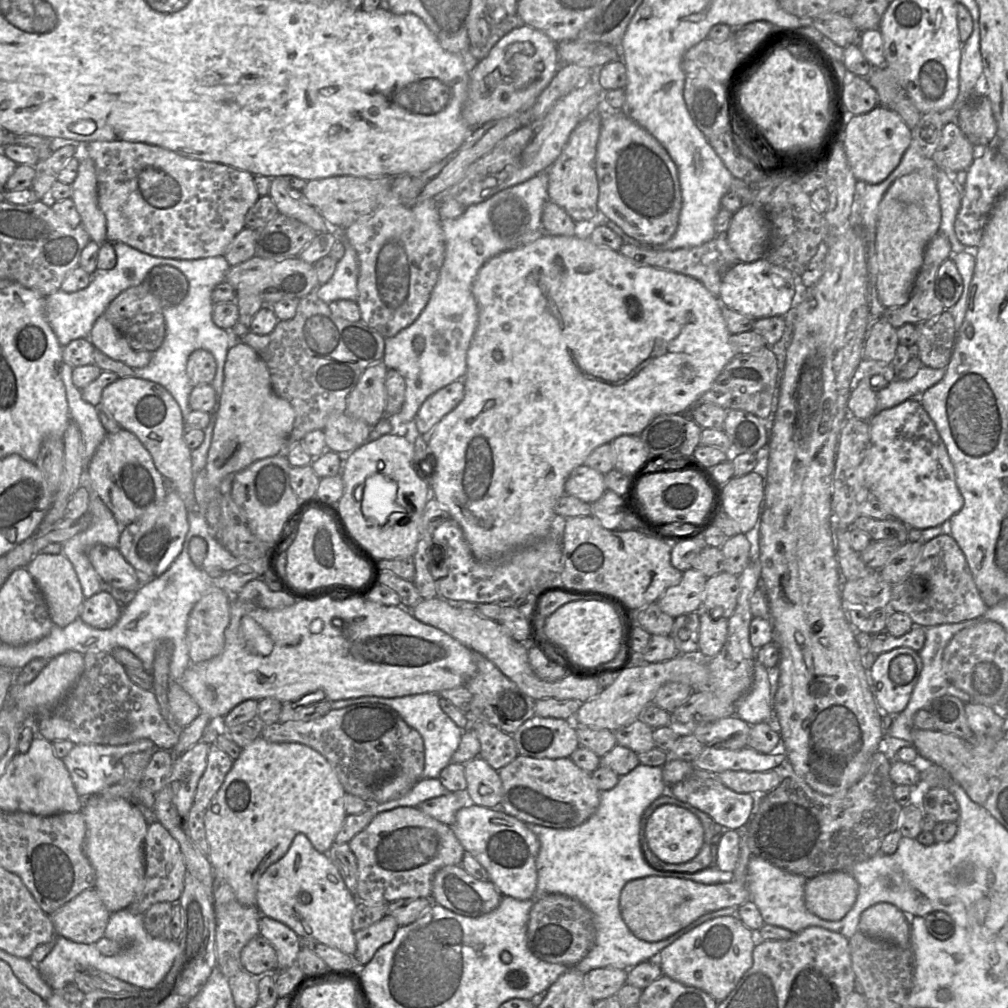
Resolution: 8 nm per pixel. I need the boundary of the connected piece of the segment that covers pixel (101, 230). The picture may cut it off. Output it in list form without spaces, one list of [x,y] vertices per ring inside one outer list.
[[[81,153],[77,176],[71,184],[76,209],[81,217],[81,225],[90,239],[99,245],[106,238],[106,218],[98,205],[95,166],[91,159]]]

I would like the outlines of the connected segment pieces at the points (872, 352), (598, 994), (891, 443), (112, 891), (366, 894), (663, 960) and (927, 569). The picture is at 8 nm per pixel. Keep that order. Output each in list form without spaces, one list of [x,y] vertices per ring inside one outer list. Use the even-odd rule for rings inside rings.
[[[880,317],[869,328],[864,343],[863,358],[891,363],[899,345],[897,328]]]
[[[605,967],[585,974],[585,987],[594,1002],[617,995],[626,983],[628,970]]]
[[[913,399],[876,412],[869,420],[870,447],[863,459],[865,483],[888,514],[909,528],[924,530],[943,525],[964,504],[955,477],[954,466],[936,426],[921,403]]]
[[[89,796],[86,800],[83,799],[81,813],[86,824],[84,850],[96,874],[94,889],[111,914],[126,909],[143,889],[145,877],[144,840],[148,823],[140,808],[125,798],[104,799],[99,796]]]
[[[399,807],[378,813],[348,845],[358,865],[356,898],[370,905],[389,904],[399,899],[431,898],[436,872],[445,866],[460,865],[465,854],[453,828],[425,814],[418,807]]]
[[[723,916],[702,923],[662,949],[657,963],[663,975],[685,986],[698,988],[721,1002],[751,968],[754,947],[751,930],[740,919]]]
[[[947,533],[922,544],[920,556],[909,573],[892,585],[890,611],[907,614],[913,626],[929,627],[979,618],[989,607],[974,583],[965,556],[956,541]]]

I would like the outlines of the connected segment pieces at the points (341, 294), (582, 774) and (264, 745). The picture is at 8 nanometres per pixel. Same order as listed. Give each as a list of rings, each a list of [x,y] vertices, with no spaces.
[[[330,229],[336,240],[343,243],[345,253],[343,257],[337,262],[336,269],[333,276],[324,284],[319,285],[314,292],[325,303],[329,304],[335,300],[358,300],[358,275],[359,275],[359,262],[357,253],[354,248],[345,240],[344,229]]]
[[[518,755],[498,770],[502,781],[500,809],[524,823],[550,828],[574,828],[597,810],[600,794],[591,773],[579,768],[571,758],[533,758]]]
[[[262,735],[242,749],[222,786],[205,810],[205,829],[210,852],[208,859],[215,876],[223,877],[244,906],[256,906],[261,875],[289,850],[295,836],[305,834],[314,848],[327,854],[347,817],[346,792],[328,760],[313,748],[300,743],[273,743]]]

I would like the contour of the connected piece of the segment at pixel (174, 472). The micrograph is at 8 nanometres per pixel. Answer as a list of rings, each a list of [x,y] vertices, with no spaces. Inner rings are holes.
[[[135,376],[118,377],[107,385],[100,406],[108,411],[121,428],[133,433],[150,453],[157,470],[175,484],[175,490],[188,511],[196,508],[191,449],[183,439],[185,421],[173,396],[160,384]]]

